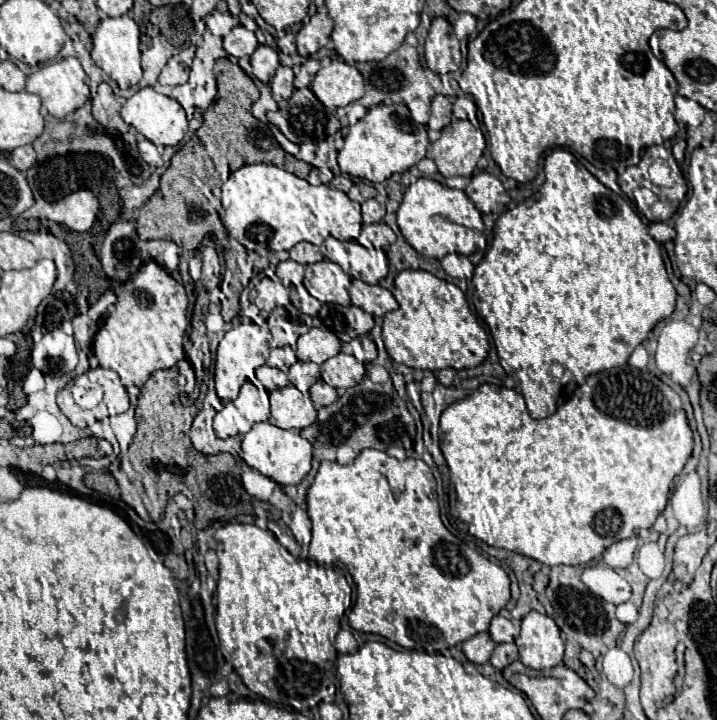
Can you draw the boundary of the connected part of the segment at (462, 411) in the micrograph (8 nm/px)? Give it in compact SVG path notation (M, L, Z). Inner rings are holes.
M630 365L614 367L610 371L590 375L586 383L580 385L574 391L574 395L564 405L560 405L554 415L546 419L532 419L526 409L524 397L516 393L514 389L506 389L506 387L490 385L490 383L480 385L466 399L452 403L440 417L440 449L450 467L449 504L451 517L456 522L456 526L492 547L502 547L502 549L520 553L524 557L532 557L544 565L586 565L602 557L602 553L612 543L628 539L636 535L640 529L652 529L656 517L666 507L674 477L680 475L688 457L692 455L692 445L694 445L692 429L686 423L686 413L682 409L680 397L666 383L662 383L654 373L646 369L636 369Z

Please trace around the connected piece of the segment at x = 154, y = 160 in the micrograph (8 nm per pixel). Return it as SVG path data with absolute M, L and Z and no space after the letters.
M140 137L140 141L138 141L138 151L140 151L142 159L144 159L150 167L162 167L162 157L160 157L160 153L158 153L158 149L156 149L154 143L150 143L148 139Z

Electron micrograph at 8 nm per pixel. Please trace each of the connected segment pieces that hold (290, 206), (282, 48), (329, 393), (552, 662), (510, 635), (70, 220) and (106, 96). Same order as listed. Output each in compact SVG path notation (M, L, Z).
M254 163L242 165L230 173L222 185L224 227L230 237L240 241L248 251L260 253L260 241L270 251L290 251L296 243L308 241L322 245L326 237L350 241L360 235L362 229L361 205L350 201L346 193L328 185L310 185L308 181L288 173L276 165Z
M289 32L283 38L277 41L277 47L278 47L278 50L284 54L297 53L295 35Z
M318 381L318 383L314 383L314 385L310 387L310 397L312 397L312 401L314 401L316 407L332 405L332 403L338 399L336 389L330 387L330 385L326 385L324 381Z
M530 611L524 619L522 619L522 631L516 639L516 645L520 649L520 661L536 671L542 669L552 669L556 665L562 663L564 657L564 641L560 639L560 629L548 615L542 615L538 611Z
M496 615L492 621L490 621L490 635L496 643L506 643L506 641L514 641L518 631L516 627L512 625L510 619L502 617L502 615Z
M76 191L54 203L48 203L52 221L66 225L72 231L88 231L96 221L99 208L99 201L92 191Z
M100 83L98 91L92 97L92 115L94 119L110 129L118 129L118 131L126 131L128 125L122 121L120 117L120 99L112 93L112 87L108 83Z

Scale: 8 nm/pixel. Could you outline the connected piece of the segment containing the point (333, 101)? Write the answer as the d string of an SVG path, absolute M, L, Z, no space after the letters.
M341 57L324 58L310 89L324 107L344 107L364 97L364 79L360 71Z

